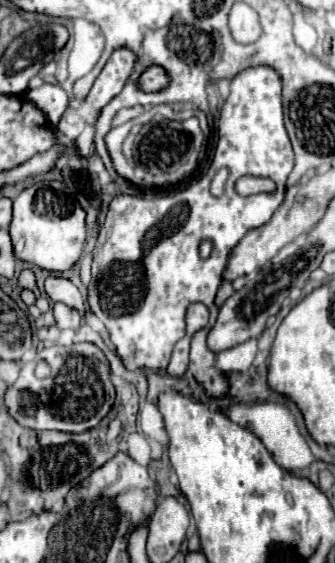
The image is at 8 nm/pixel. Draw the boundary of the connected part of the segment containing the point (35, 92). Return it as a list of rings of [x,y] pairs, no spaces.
[[[38,87],[28,91],[28,101],[32,101],[50,121],[50,125],[58,125],[70,97],[66,91],[62,93],[50,93],[50,87]]]

